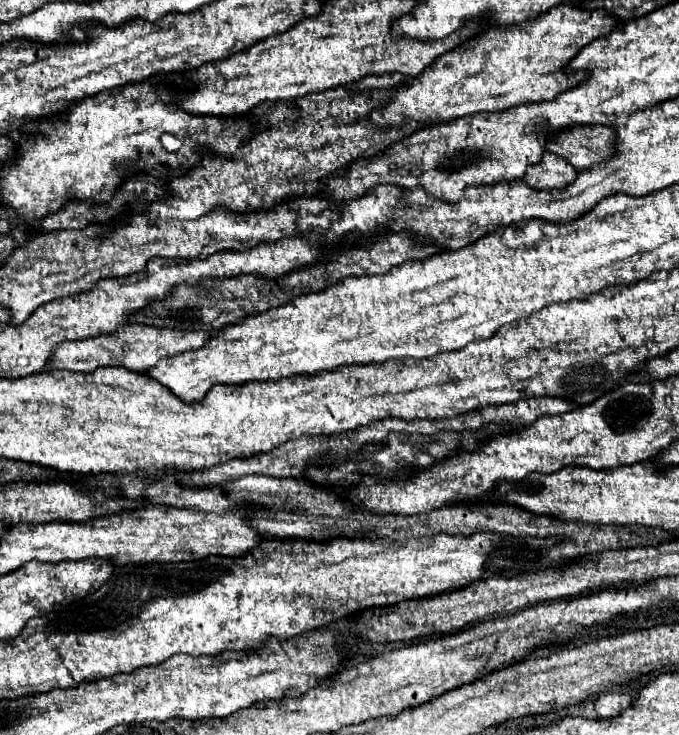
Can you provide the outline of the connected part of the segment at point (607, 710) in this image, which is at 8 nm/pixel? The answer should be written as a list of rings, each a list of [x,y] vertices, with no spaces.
[[[601,694],[595,702],[595,712],[599,718],[615,718],[621,714],[621,710],[625,710],[631,704],[631,696],[629,694]]]

